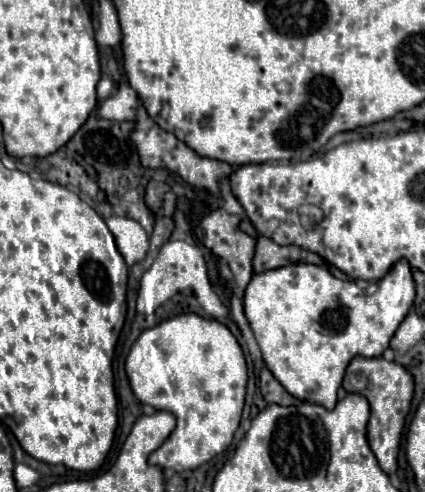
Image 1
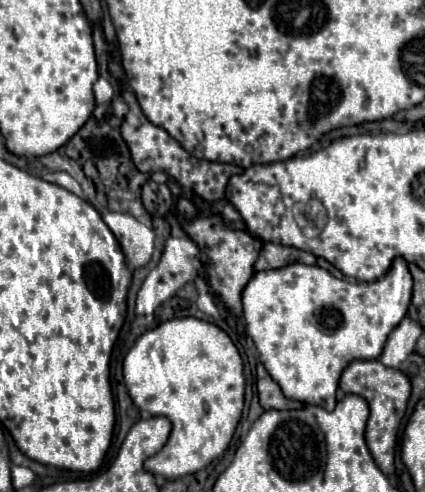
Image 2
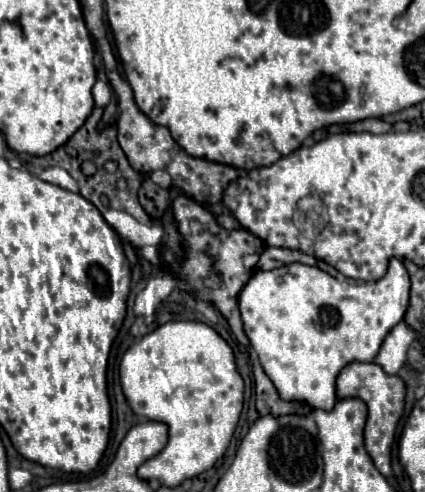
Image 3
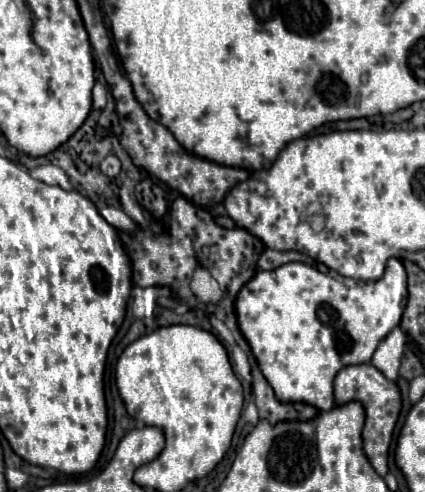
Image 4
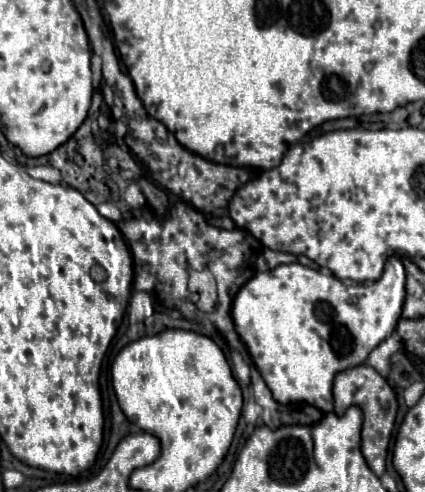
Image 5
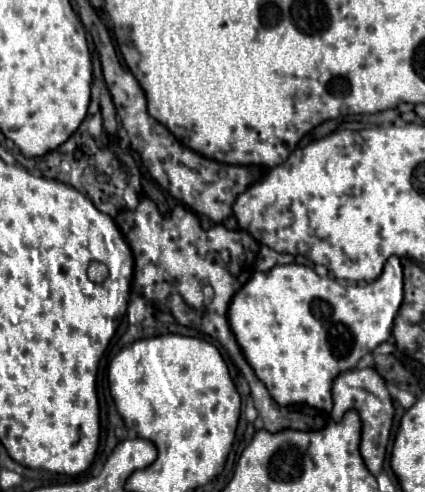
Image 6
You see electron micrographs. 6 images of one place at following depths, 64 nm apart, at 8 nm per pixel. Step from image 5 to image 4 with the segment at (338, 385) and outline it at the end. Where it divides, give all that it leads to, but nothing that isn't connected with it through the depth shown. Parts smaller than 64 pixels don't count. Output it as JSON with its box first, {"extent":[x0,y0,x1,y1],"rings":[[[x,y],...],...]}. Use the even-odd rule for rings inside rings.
{"extent":[334,364,402,476],"rings":[[[360,364],[360,366],[348,366],[342,368],[334,380],[334,398],[336,404],[344,404],[350,400],[362,402],[366,410],[366,426],[362,432],[364,438],[364,452],[374,466],[374,470],[380,476],[386,476],[388,472],[388,448],[392,442],[392,432],[400,416],[402,408],[402,396],[394,382],[388,382],[380,370],[376,370],[372,364]]]}

